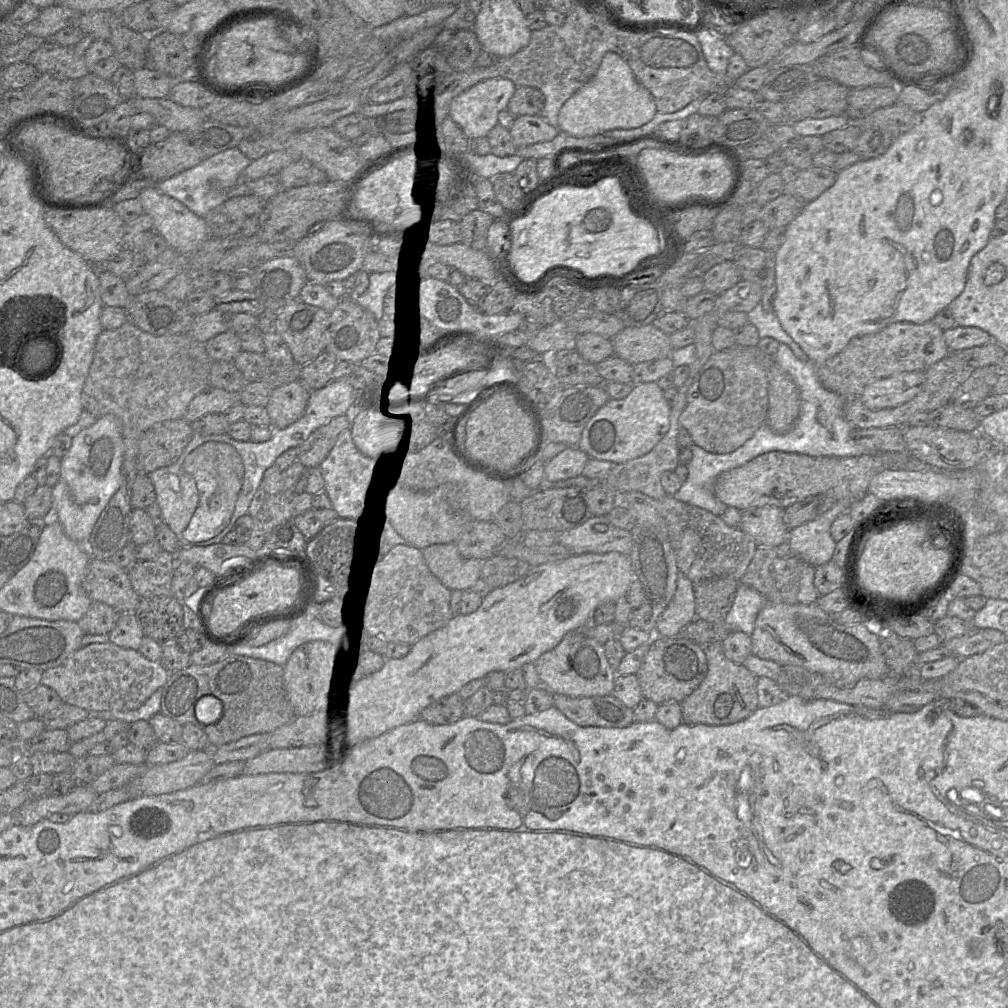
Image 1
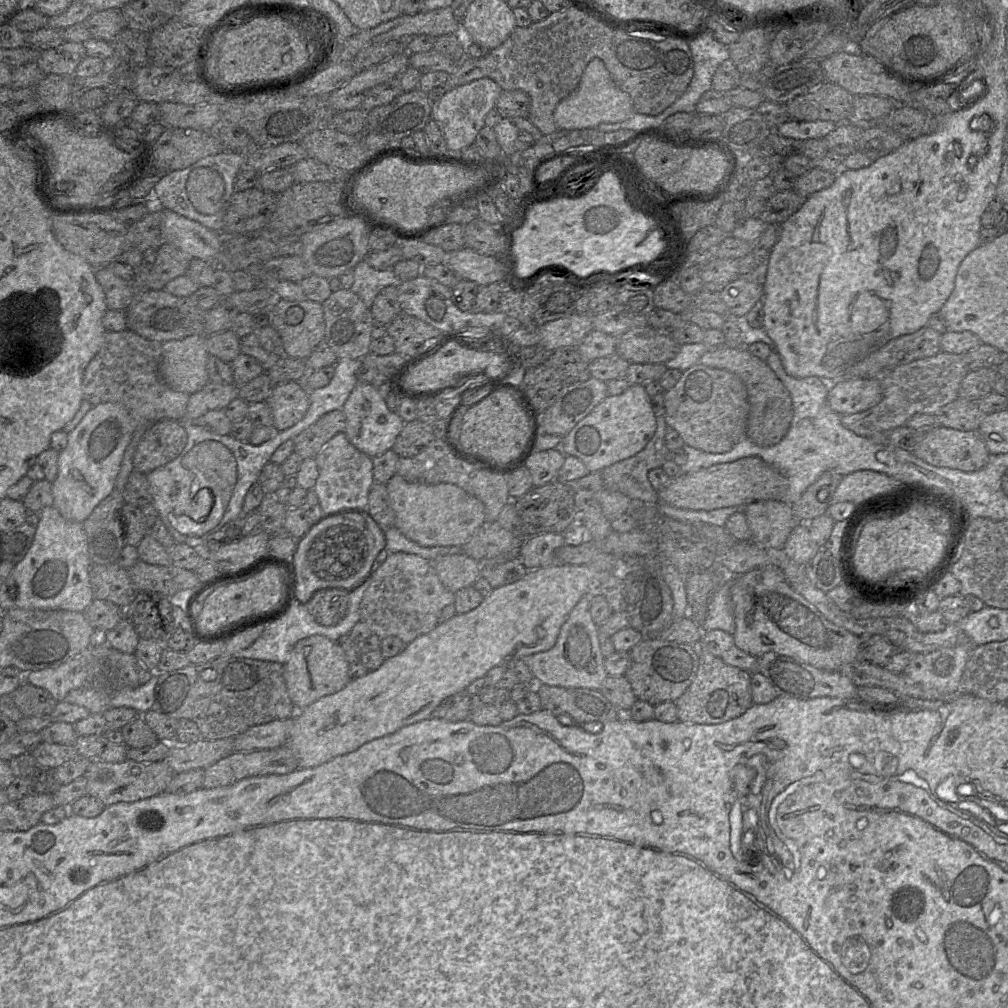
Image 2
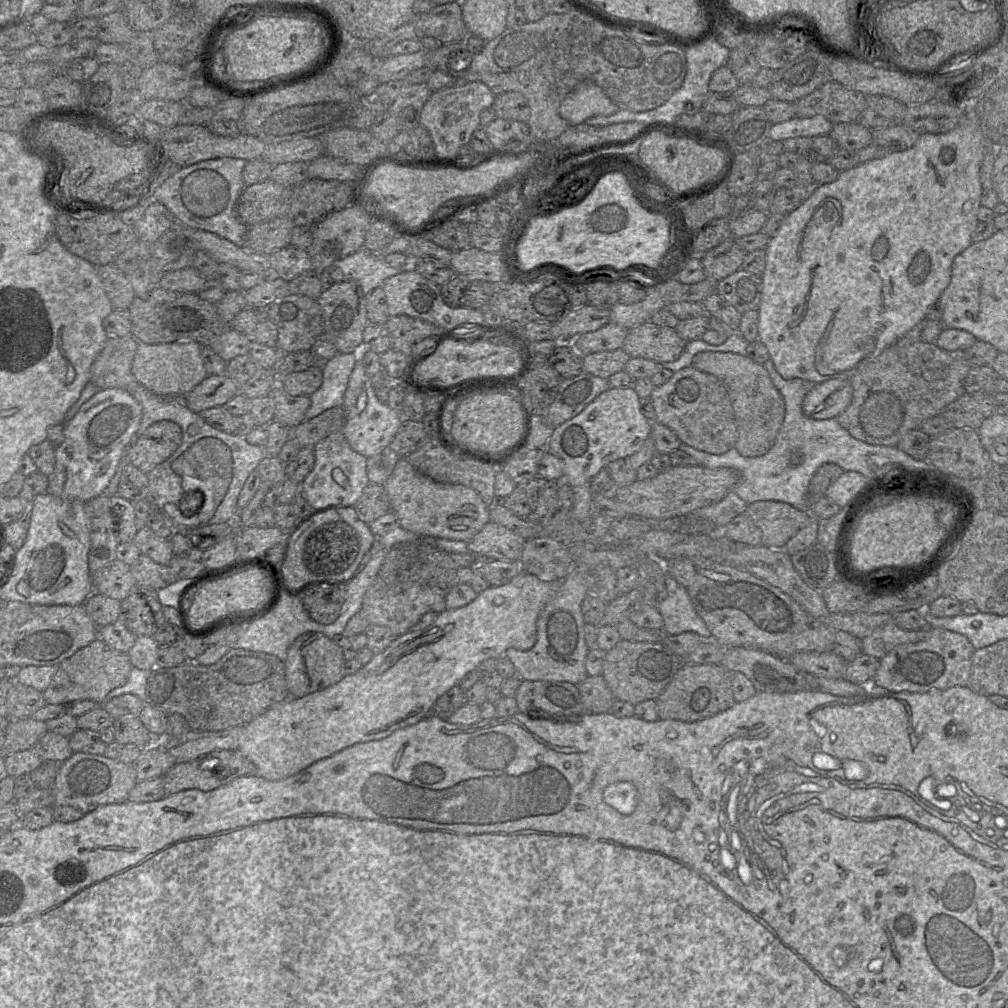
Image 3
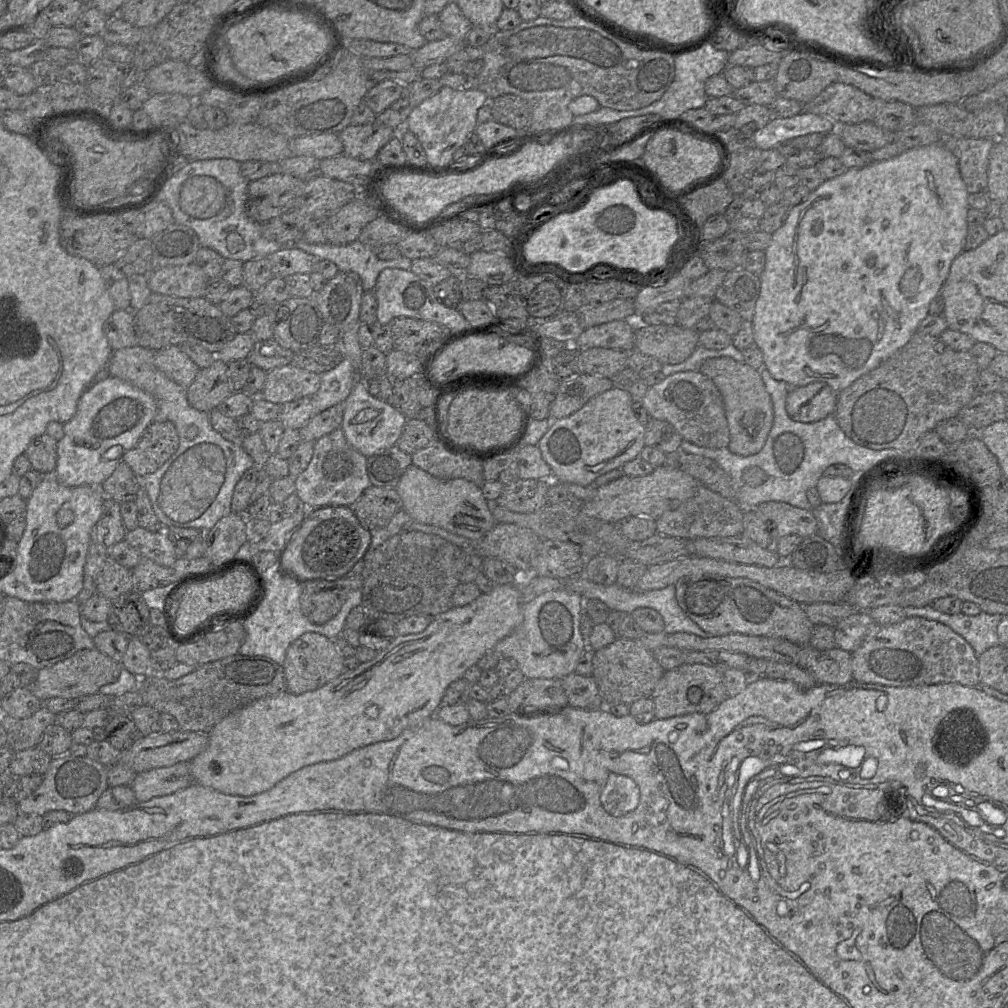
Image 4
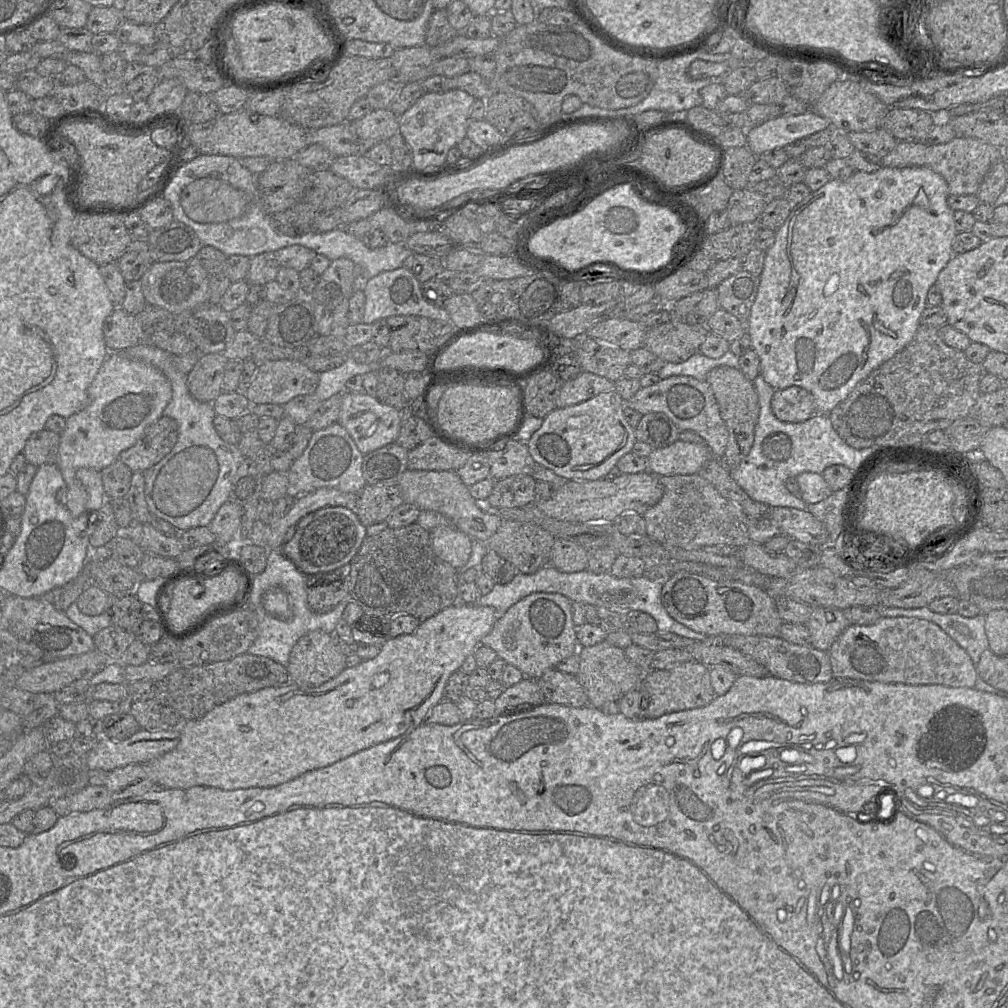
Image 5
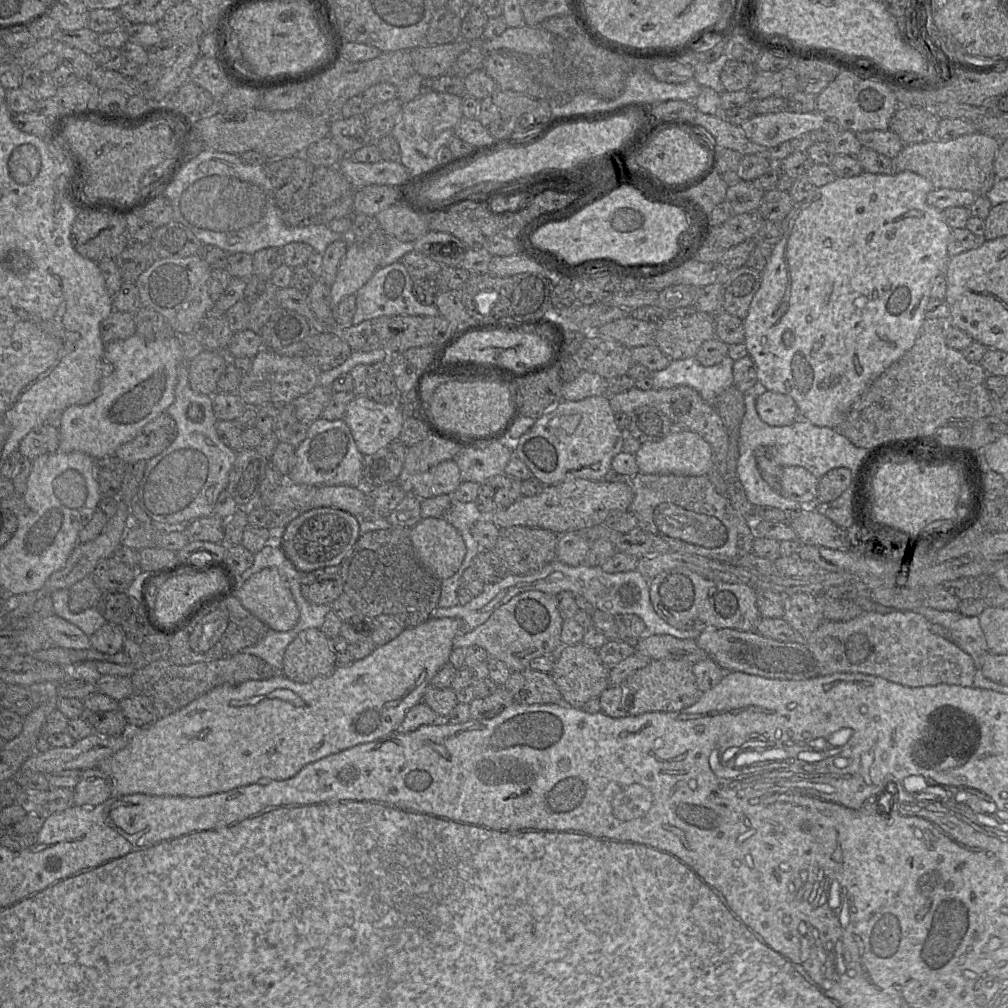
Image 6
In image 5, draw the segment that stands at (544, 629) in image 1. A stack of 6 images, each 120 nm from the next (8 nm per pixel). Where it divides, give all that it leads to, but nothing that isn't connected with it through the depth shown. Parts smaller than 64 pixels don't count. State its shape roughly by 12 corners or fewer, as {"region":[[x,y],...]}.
{"region":[[451,605],[319,686],[241,694],[143,765],[271,787],[424,724],[500,615]]}

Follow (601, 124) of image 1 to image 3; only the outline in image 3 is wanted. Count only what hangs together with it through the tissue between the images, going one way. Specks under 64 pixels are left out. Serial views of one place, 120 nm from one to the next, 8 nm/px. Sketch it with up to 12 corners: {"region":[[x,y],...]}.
{"region":[[585,80],[562,100],[568,125],[618,109],[599,86]]}

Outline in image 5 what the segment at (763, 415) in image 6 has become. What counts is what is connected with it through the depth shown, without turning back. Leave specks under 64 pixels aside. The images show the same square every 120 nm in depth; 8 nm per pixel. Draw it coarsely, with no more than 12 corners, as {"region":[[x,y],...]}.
{"region":[[798,386],[771,400],[782,422],[801,423],[817,413],[813,395]]}

